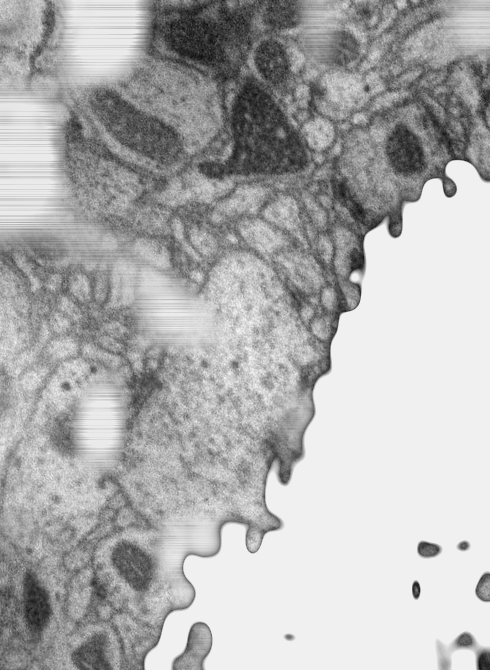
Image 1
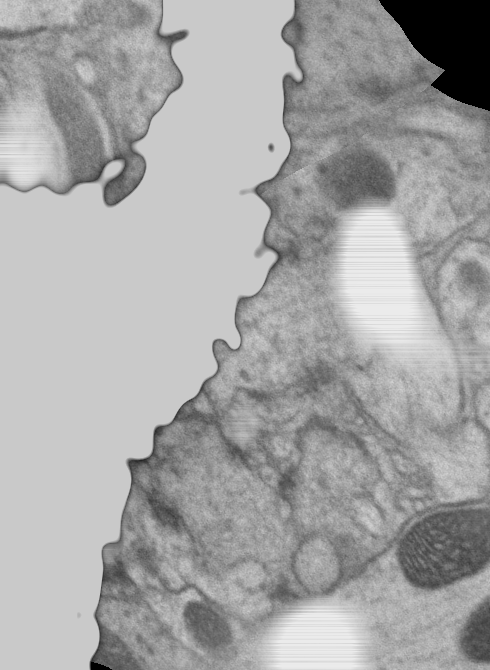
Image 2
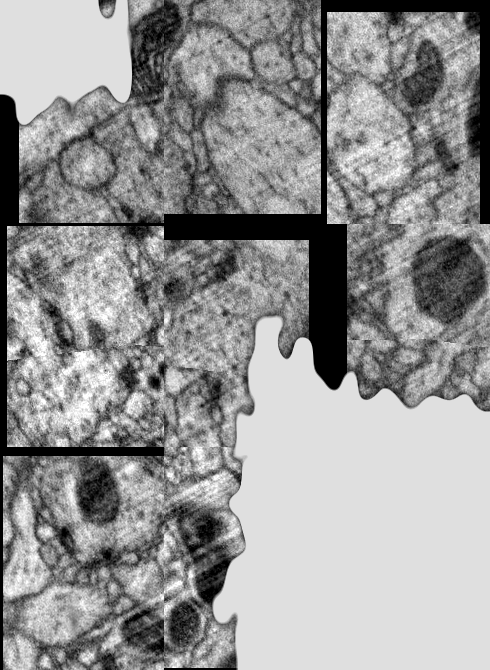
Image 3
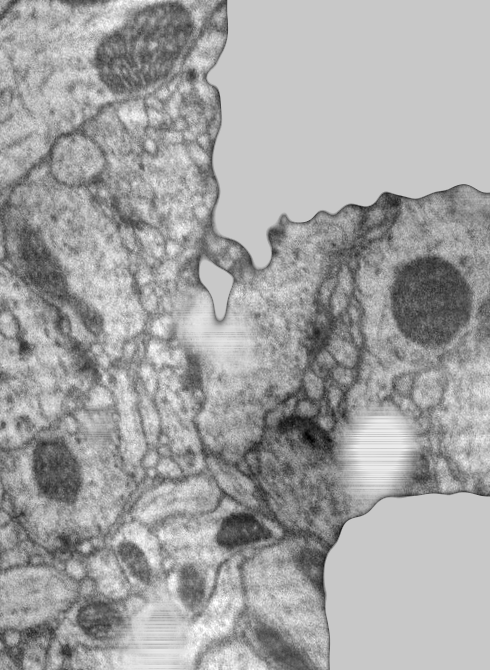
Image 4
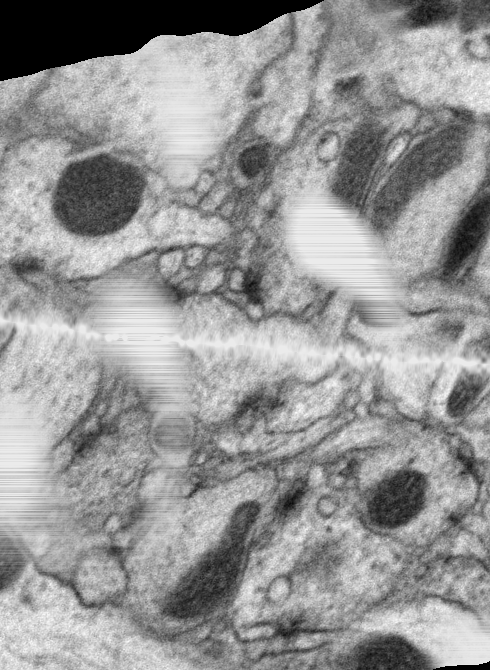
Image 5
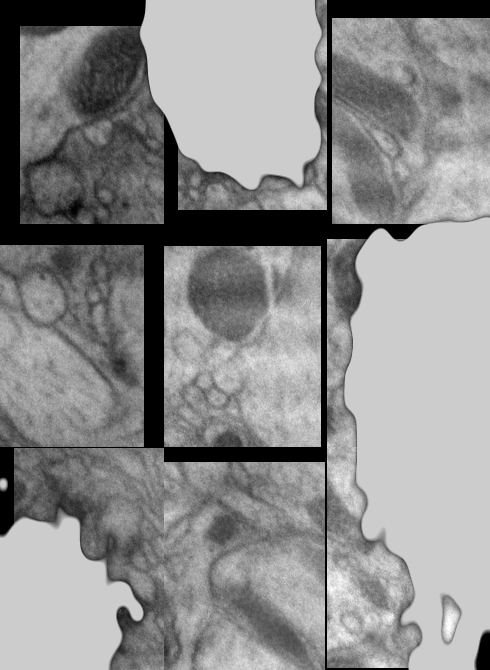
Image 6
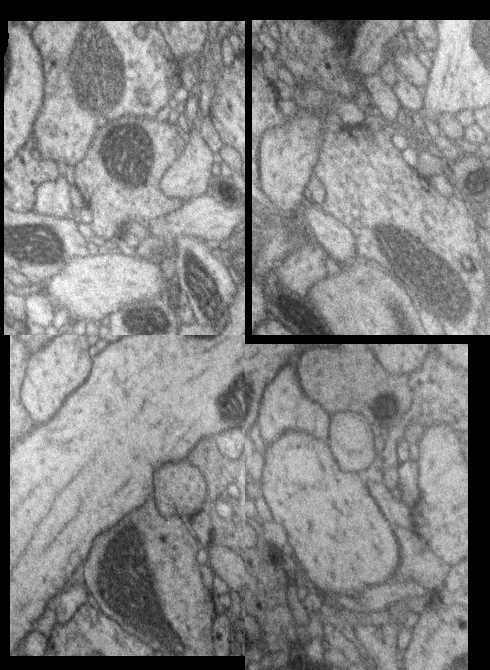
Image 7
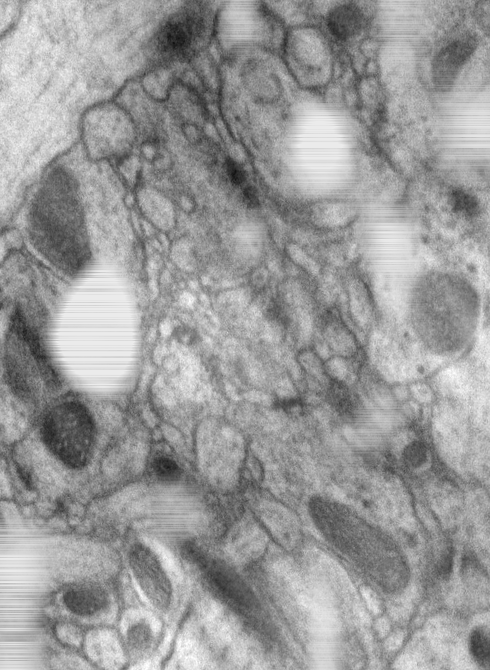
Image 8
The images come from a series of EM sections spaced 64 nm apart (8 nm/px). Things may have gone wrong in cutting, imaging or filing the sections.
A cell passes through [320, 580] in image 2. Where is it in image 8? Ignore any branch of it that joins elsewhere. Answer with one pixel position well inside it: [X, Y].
[109, 130]

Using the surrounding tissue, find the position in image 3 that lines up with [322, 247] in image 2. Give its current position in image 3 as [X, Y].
[372, 277]

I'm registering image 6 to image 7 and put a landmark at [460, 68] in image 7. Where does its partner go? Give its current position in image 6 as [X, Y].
[190, 336]

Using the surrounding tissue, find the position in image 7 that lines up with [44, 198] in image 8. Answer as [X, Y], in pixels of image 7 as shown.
[116, 554]

